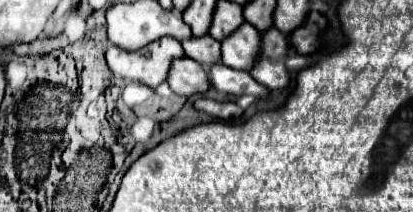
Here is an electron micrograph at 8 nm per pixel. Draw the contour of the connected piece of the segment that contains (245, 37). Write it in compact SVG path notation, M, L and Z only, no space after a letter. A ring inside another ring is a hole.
M245 22L237 32L221 42L221 48L221 62L225 66L251 72L251 64L255 64L255 56L259 56L259 32Z

